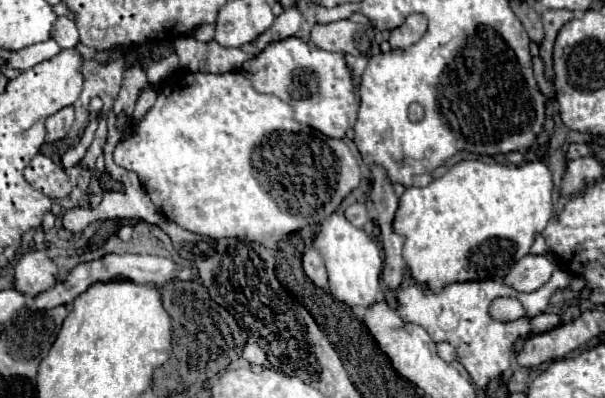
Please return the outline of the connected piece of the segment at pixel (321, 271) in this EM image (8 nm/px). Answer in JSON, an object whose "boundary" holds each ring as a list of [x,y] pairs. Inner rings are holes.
{"boundary":[[[308,249],[304,253],[302,265],[304,265],[304,273],[312,279],[312,283],[316,287],[320,287],[320,289],[328,287],[328,275],[326,275],[326,269],[324,269],[324,261],[322,261],[322,257],[316,249]]]}

